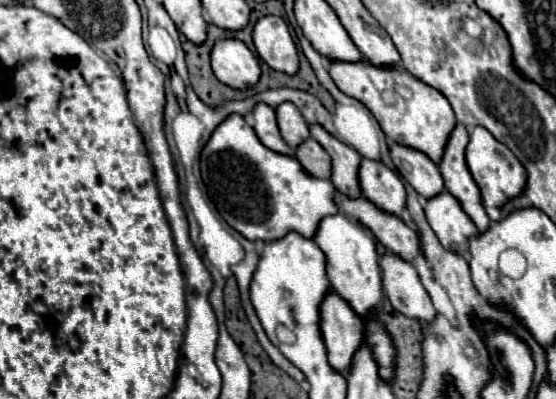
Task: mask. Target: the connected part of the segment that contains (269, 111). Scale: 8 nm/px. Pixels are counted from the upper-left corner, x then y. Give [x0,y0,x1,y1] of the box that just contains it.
[253,102,293,154]

